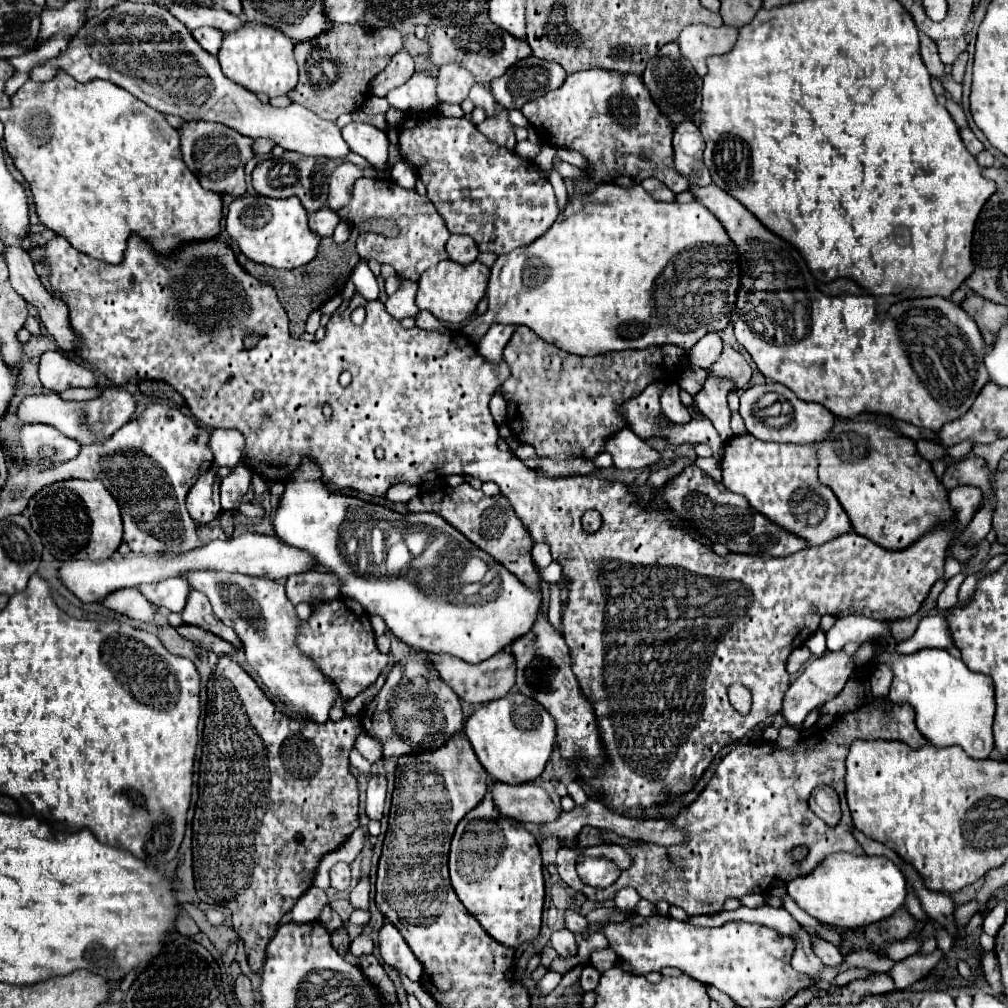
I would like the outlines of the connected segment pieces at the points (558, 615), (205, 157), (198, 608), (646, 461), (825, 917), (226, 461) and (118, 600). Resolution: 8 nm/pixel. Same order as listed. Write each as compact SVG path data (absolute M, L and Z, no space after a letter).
M560 583L550 585L550 601L548 601L548 611L546 611L548 621L560 631L560 621L562 621L562 599L560 599Z
M184 121L180 127L180 147L184 155L186 167L198 177L200 185L204 189L242 197L246 193L246 181L244 181L244 167L254 157L254 139L240 135L238 131L210 123L210 121Z
M192 591L186 603L186 609L182 611L182 619L186 625L196 625L200 629L206 629L218 637L222 637L224 641L228 641L230 645L234 645L236 649L242 647L242 641L238 639L238 635L234 633L232 627L226 627L212 611L206 595Z
M624 427L606 441L606 451L612 453L618 469L644 469L660 463L662 457L644 439L640 439L630 427Z
M828 855L810 875L790 881L790 897L822 925L860 929L890 917L904 905L906 879L886 857Z
M214 429L210 437L210 449L214 453L214 461L226 467L234 467L242 459L244 439L242 433L234 429Z
M136 587L118 589L110 595L106 595L102 605L116 613L122 613L130 619L136 619L136 621L152 621L154 613L156 613L156 607Z

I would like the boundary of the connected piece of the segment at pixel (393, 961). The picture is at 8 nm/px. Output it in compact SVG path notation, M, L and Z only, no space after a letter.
M386 923L380 929L378 947L380 947L382 961L386 965L398 969L410 981L420 981L420 975L423 973L422 963L414 957L414 953L410 951L410 947L406 945L406 941L402 939L400 931L392 923Z

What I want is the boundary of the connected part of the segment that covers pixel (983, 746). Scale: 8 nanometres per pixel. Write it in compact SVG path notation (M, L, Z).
M922 649L914 655L898 657L882 653L878 657L894 671L888 699L892 703L908 703L916 711L916 727L936 747L960 745L970 757L986 759L994 749L994 685L988 675L972 673L964 663L944 649Z

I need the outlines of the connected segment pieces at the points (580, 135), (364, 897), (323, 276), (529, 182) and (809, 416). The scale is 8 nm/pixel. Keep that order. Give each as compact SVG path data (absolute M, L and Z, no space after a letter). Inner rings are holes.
M578 71L568 75L562 87L526 103L522 113L530 119L538 137L546 145L570 147L584 155L588 163L584 179L564 178L568 195L574 194L574 188L588 194L604 183L630 189L640 185L646 177L656 177L674 193L682 193L690 185L674 167L674 123L654 107L640 75L618 75L618 71ZM640 153L646 153L648 159L640 159Z
M362 879L350 893L350 903L356 907L356 909L368 909L368 893L370 893L370 883L368 879Z
M354 227L350 239L342 245L334 243L332 237L324 237L322 243L320 243L320 249L318 249L318 255L314 261L310 261L308 265L300 267L300 269L294 269L294 271L288 271L288 269L272 269L268 265L258 265L254 261L250 261L248 257L242 255L242 251L238 247L234 247L236 251L236 259L238 263L250 273L254 275L256 279L264 279L268 281L270 285L274 285L280 293L280 299L286 303L286 313L290 317L290 333L292 337L300 337L304 333L304 325L306 325L306 319L308 315L314 311L314 309L320 309L320 305L324 305L330 297L342 293L354 265L360 261L358 253L356 253L356 237L358 237L360 229Z
M438 109L432 111L406 111L404 121L398 129L398 145L404 159L416 167L422 183L426 185L426 195L442 215L450 233L470 235L480 251L492 251L504 255L516 247L530 245L536 241L558 217L558 205L554 189L548 179L544 179L532 161L524 161L514 151L490 143L466 117L454 119L444 117Z
M770 381L770 383L764 383L764 385L752 385L750 389L746 389L746 391L740 395L740 415L742 415L742 419L744 419L744 425L746 425L748 433L754 435L754 437L758 437L760 441L796 443L796 445L814 445L814 443L820 443L822 439L826 439L826 435L830 433L830 427L834 427L834 423L836 423L836 417L834 417L826 407L822 407L822 405L818 405L818 403L802 401L802 399L798 399L788 387L784 387L784 385L780 385L780 383L772 383L772 381ZM770 391L784 395L786 401L788 401L788 411L784 409L784 413L778 417L778 419L784 417L784 421L778 423L778 425L774 425L774 423L770 425L770 423L766 423L766 421L758 419L758 415L756 415L756 403L760 401L762 395L766 395L766 393L770 393Z

